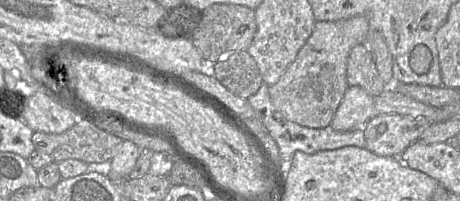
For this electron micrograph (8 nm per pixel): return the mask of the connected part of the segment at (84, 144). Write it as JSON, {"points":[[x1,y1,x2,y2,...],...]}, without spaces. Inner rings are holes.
{"points":[[77,120,69,130,60,134,46,134,34,132,32,143,36,151,49,155,53,162,66,159,77,159,87,163,89,166,106,166,118,152,123,140,110,134,89,121]]}

